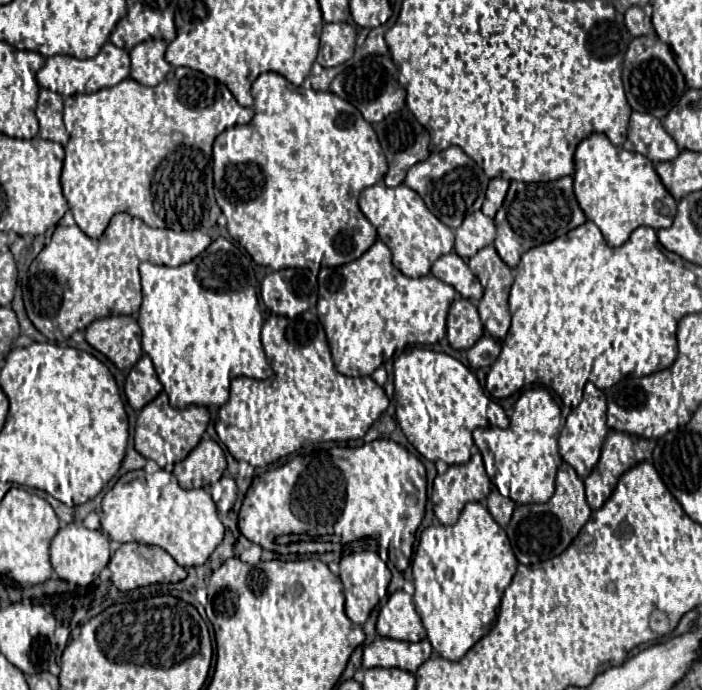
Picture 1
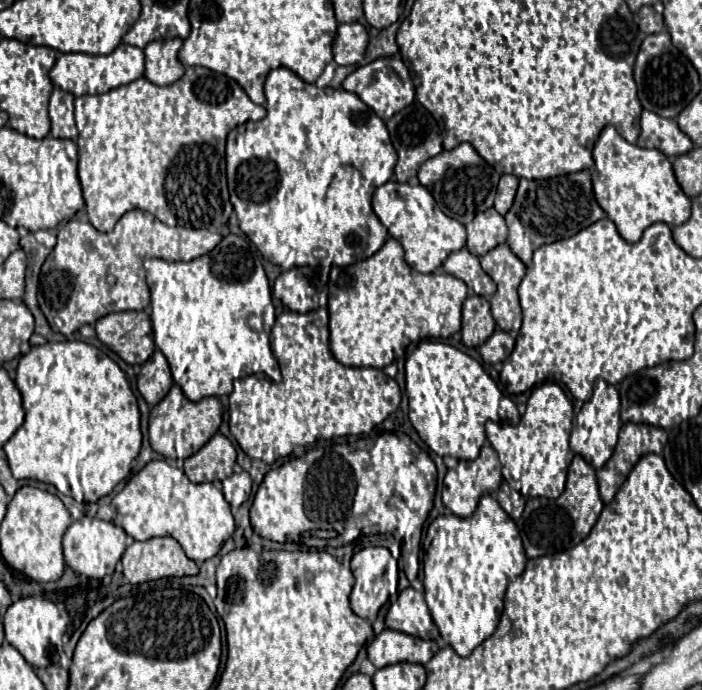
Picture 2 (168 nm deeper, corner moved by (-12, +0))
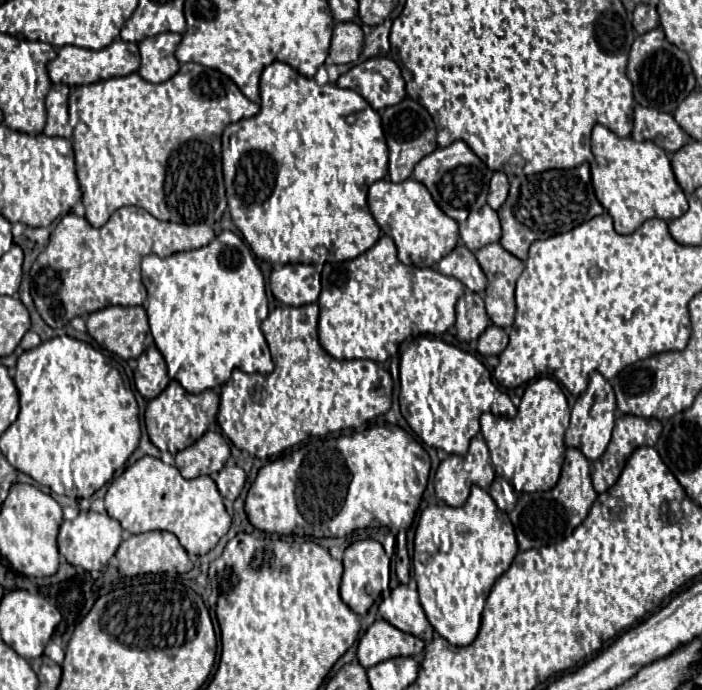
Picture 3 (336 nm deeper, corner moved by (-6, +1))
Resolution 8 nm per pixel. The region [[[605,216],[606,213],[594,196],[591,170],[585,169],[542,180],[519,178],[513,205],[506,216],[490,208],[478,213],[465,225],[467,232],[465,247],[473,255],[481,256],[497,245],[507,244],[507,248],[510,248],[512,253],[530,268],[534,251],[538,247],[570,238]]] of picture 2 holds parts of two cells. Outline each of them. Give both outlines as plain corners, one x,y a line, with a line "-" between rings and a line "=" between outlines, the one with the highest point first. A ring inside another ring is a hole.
591,170
542,180
519,178
513,205
505,216
508,229
505,244
530,268
538,247
570,238
605,216
606,213
594,196
=
494,208
478,213
465,228
467,232
465,247
476,256
485,255
507,241
505,216
500,215

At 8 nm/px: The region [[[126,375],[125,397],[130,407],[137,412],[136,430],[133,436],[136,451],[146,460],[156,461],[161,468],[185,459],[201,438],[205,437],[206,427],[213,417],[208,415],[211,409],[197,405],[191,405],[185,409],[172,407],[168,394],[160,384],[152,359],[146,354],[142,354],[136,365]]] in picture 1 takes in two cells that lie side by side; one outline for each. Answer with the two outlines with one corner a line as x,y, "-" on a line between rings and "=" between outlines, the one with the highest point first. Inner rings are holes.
142,354
136,365
126,375
125,397
127,403
136,412
140,412
163,391
152,359
146,354
=
163,390
156,399
137,412
136,430
133,436
136,451
146,460
156,461
161,468
182,461
198,445
201,438
205,437
206,427
213,417
208,415
210,412
211,409
197,405
191,405
185,409
172,407
168,394

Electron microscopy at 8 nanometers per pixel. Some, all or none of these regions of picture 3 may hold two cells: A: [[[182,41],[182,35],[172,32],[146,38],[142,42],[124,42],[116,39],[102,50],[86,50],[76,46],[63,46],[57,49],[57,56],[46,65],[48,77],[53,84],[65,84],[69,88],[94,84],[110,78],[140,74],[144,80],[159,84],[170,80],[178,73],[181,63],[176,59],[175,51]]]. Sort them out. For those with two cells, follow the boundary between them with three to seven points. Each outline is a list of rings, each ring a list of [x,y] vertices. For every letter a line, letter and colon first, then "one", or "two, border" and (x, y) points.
A: two, border (138, 43), (140, 64), (137, 72)

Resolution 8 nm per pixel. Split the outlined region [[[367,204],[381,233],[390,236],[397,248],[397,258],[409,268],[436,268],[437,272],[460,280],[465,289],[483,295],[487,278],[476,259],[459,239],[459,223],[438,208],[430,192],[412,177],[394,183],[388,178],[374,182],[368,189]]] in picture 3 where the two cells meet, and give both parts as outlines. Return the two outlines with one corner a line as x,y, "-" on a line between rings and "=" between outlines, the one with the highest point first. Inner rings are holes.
412,177
400,183
391,182
388,178
374,182
368,189
367,204
375,222
380,226
381,233
394,240
397,258
409,268
436,268
439,260
450,254
460,241
459,223
446,216
438,208
426,186
=
460,240
450,254
439,260
437,272
460,280
465,289
483,295
487,287
487,278
476,259
475,253
468,250

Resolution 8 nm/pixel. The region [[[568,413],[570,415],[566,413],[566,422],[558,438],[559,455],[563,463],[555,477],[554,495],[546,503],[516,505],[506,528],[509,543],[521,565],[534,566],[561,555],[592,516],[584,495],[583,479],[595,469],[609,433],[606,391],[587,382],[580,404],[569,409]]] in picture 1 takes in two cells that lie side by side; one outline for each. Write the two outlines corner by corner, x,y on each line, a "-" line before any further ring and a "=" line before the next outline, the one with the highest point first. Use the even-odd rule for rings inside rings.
591,382
584,386
583,396
577,407
569,409
564,427
558,438
559,455
568,463
577,475
582,478
588,477
600,459
602,445
609,433
607,425
607,396
606,391
600,390
=
561,463
555,477
554,495
546,503
516,505
507,525
509,543
519,564
534,566
561,555
582,527
590,520
592,510
586,502
582,478
568,465

